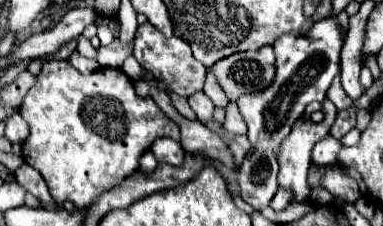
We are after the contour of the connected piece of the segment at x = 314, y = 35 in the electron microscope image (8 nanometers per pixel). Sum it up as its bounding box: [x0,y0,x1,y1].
[236,19,344,209]

